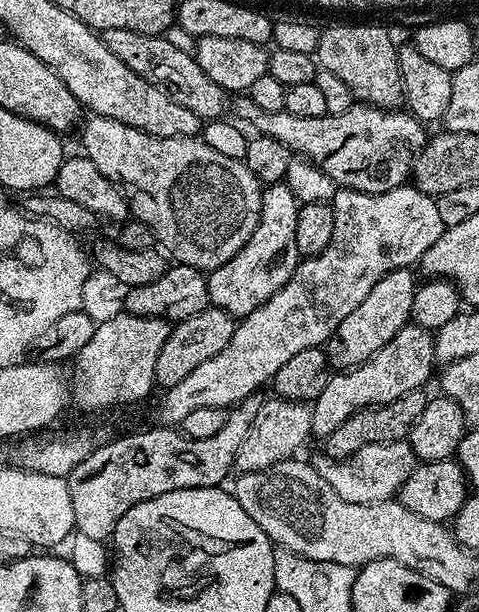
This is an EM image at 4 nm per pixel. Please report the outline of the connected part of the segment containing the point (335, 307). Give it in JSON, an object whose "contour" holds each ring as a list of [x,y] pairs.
{"contour":[[[408,183],[393,191],[384,193],[362,193],[352,189],[339,189],[333,202],[333,239],[329,239],[329,247],[316,257],[303,257],[299,266],[293,271],[289,283],[281,287],[257,311],[242,318],[233,331],[233,339],[213,355],[213,359],[205,359],[201,367],[189,371],[181,383],[166,390],[159,401],[159,421],[163,427],[175,427],[189,411],[197,411],[201,407],[213,407],[224,411],[230,410],[239,402],[258,394],[263,384],[274,382],[277,371],[297,351],[318,349],[326,346],[327,341],[337,331],[341,319],[349,315],[360,305],[361,299],[377,287],[377,279],[389,275],[389,271],[406,269],[414,266],[441,239],[445,226],[441,223],[441,214],[437,212],[437,200],[427,193],[416,189]]]}

